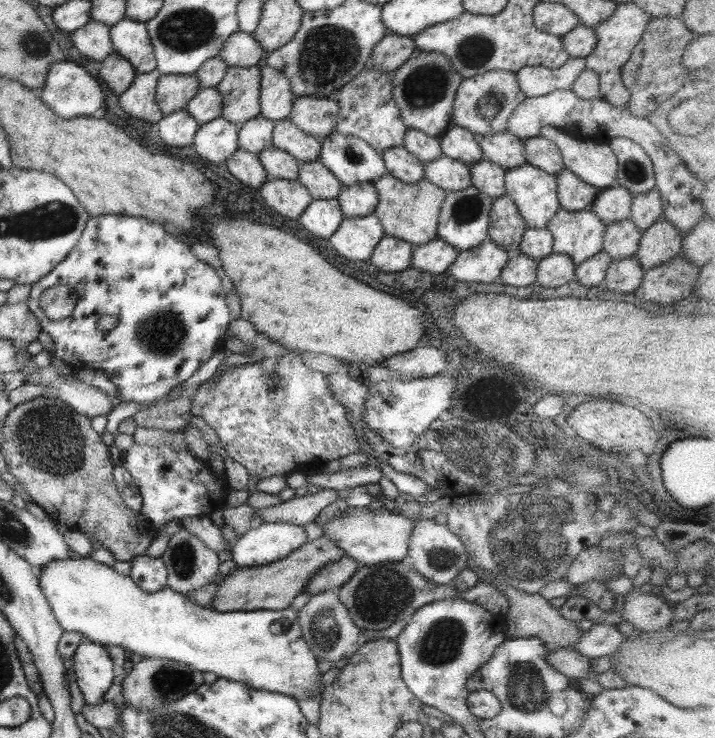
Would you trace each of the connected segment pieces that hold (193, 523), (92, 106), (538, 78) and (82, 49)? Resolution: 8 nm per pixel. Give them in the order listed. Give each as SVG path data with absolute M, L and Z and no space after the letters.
M207 515L182 516L177 522L216 554L221 550L229 550L232 545L223 541L220 527L213 524Z
M71 60L50 64L48 71L45 73L40 99L49 107L53 114L64 119L82 116L89 117L97 108L105 107L99 84L85 69L73 64Z
M569 57L557 68L521 67L515 72L515 78L519 90L527 98L535 98L551 91L569 89L584 69L584 58Z
M87 21L81 28L78 28L77 30L74 30L70 35L67 36L73 36L73 46L79 50L79 54L83 54L83 56L87 56L89 60L97 60L101 61L106 56L109 56L109 54L112 53L113 45L110 41L109 36L109 29L110 27L106 24L101 24L95 21Z

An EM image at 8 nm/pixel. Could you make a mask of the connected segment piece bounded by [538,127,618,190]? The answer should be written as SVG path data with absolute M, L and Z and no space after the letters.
M543 127L538 134L557 145L564 168L583 182L599 190L617 186L616 156L607 145L588 139L570 137L553 127Z

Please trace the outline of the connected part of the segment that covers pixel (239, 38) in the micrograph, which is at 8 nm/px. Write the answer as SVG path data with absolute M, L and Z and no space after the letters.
M238 30L225 39L217 57L228 67L247 68L256 64L263 51L250 34Z

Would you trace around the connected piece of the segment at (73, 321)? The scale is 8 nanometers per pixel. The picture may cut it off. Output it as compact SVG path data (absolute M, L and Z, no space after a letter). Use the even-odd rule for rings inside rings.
M109 214L107 216L95 216L89 218L83 228L83 233L79 236L79 241L75 247L53 270L50 274L43 276L37 283L31 285L30 294L26 300L29 312L38 320L40 330L47 332L51 342L53 343L53 357L60 360L61 363L69 365L73 369L92 368L94 371L103 373L116 387L117 396L123 402L140 402L144 406L150 405L153 400L160 400L169 393L169 391L177 384L181 384L192 375L195 370L207 362L215 352L222 350L223 336L230 321L230 310L226 304L226 296L221 290L221 280L215 274L215 270L207 264L200 262L191 252L189 246L181 244L179 240L175 240L173 236L169 236L159 224L149 221L143 217L135 216L117 216ZM52 286L66 286L73 288L73 292L77 295L76 304L73 312L64 319L58 321L50 321L45 317L37 305L39 295ZM103 316L115 316L116 325L111 330L97 330L97 321Z

